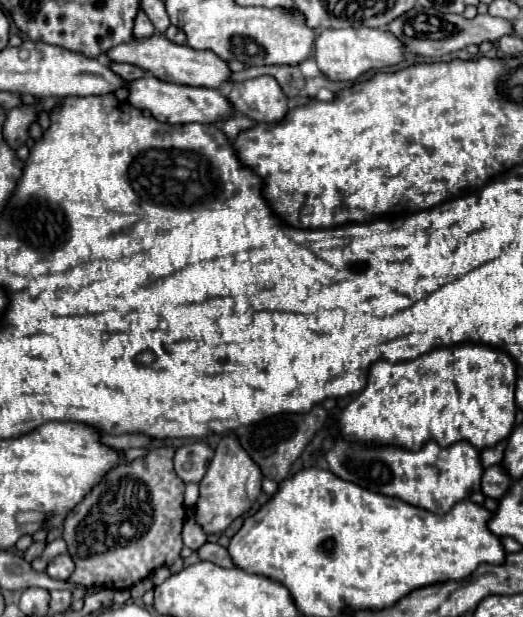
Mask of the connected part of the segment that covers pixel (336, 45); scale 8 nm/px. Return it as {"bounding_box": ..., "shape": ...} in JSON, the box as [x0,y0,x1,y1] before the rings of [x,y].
{"bounding_box":[313,28,403,80],"shape":[[[345,28],[345,30],[321,30],[315,38],[313,58],[321,74],[329,80],[355,80],[359,74],[371,68],[393,66],[403,60],[403,44],[381,28]]]}

